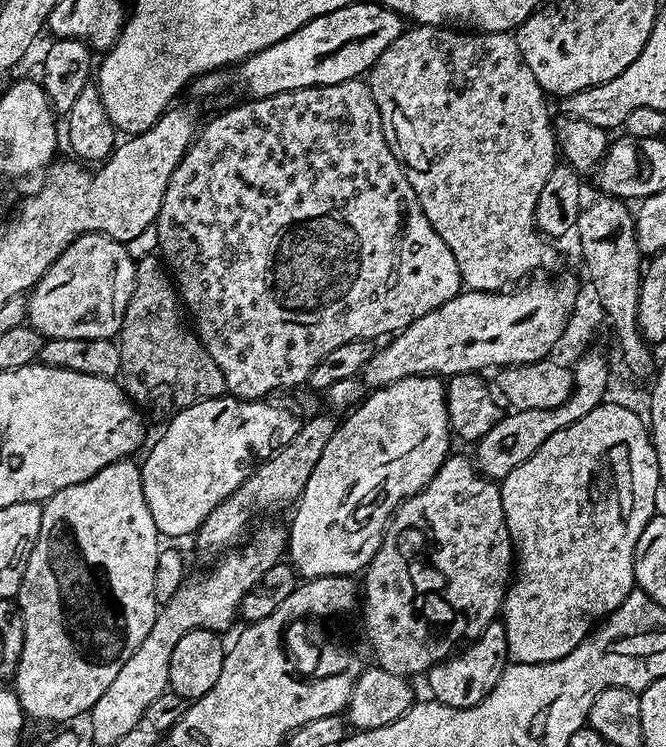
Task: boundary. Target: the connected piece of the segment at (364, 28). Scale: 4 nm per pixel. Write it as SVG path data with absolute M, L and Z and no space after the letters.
M353 2L350 6L342 6L338 10L330 10L330 14L314 18L308 31L299 38L287 36L278 42L280 56L292 64L292 84L300 84L303 88L363 77L376 59L406 31L406 20L392 8L385 8L383 3Z

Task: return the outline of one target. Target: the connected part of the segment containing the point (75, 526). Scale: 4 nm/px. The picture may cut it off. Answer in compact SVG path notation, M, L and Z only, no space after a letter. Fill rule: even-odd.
M135 459L119 460L86 478L86 482L78 482L74 486L66 486L66 490L58 490L49 500L43 501L42 530L38 534L38 542L26 562L26 574L22 578L22 586L18 603L24 619L24 645L22 646L22 658L16 667L14 677L14 691L20 700L20 705L25 717L36 720L53 720L60 724L63 720L72 720L75 716L91 713L92 708L106 694L110 682L118 678L118 670L126 666L130 654L138 650L142 638L150 634L150 626L154 626L154 618L158 611L158 605L154 594L154 566L158 566L158 554L162 547L160 531L154 526L154 518L150 514L150 506L146 506L146 494L142 490L142 478L140 477L141 465L135 464Z

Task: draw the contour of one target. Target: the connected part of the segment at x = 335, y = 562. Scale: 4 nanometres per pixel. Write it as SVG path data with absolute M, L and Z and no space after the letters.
M439 375L407 376L367 394L369 396L349 414L348 421L341 423L330 442L326 442L326 450L322 450L322 458L318 458L304 493L295 505L292 528L287 529L286 556L301 577L359 573L380 549L380 541L396 509L429 484L449 455L448 398L445 381Z

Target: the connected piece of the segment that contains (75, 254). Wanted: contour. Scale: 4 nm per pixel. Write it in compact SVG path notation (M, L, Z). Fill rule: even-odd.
M88 232L66 246L64 253L27 293L27 323L49 340L119 337L135 281L136 260L127 247L102 232Z

